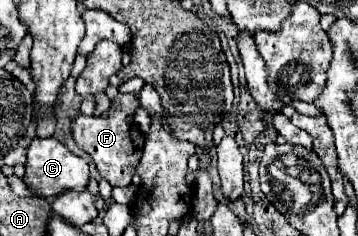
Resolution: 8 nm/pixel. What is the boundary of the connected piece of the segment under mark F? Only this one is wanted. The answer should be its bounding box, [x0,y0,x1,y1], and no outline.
[71,94,145,186]

